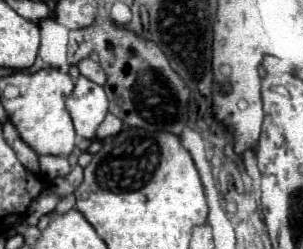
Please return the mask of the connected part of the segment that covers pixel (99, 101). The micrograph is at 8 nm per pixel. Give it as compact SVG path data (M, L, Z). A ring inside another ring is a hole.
M80 75L72 95L66 99L66 109L74 121L78 137L94 139L96 129L108 113L108 99L100 85Z

